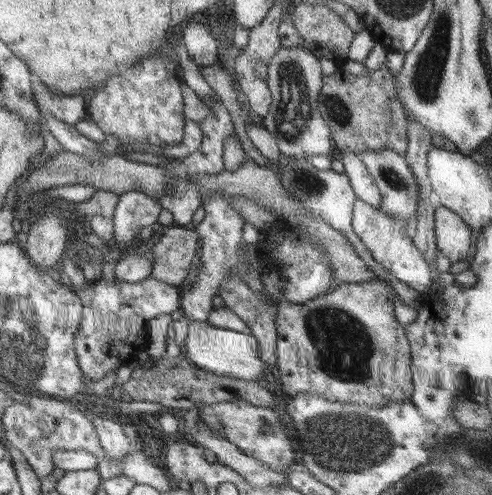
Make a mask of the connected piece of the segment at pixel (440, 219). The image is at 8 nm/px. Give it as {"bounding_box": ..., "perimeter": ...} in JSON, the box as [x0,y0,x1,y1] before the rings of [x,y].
{"bounding_box":[434,204,472,263],"perimeter":[[[438,204],[434,212],[434,232],[437,244],[437,250],[442,252],[444,256],[447,256],[451,263],[458,262],[458,260],[465,260],[470,252],[470,246],[472,246],[472,227],[452,209],[446,208],[442,204]]]}

